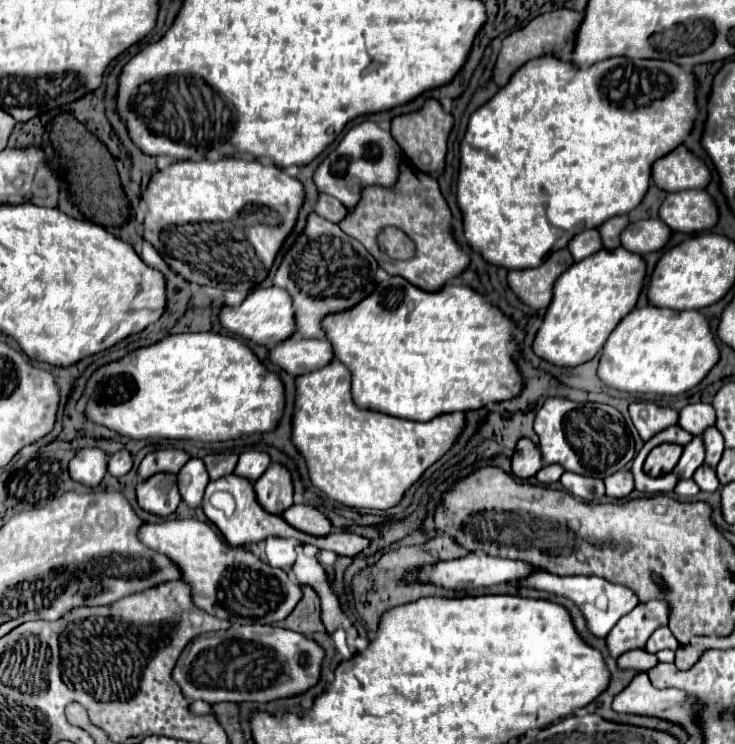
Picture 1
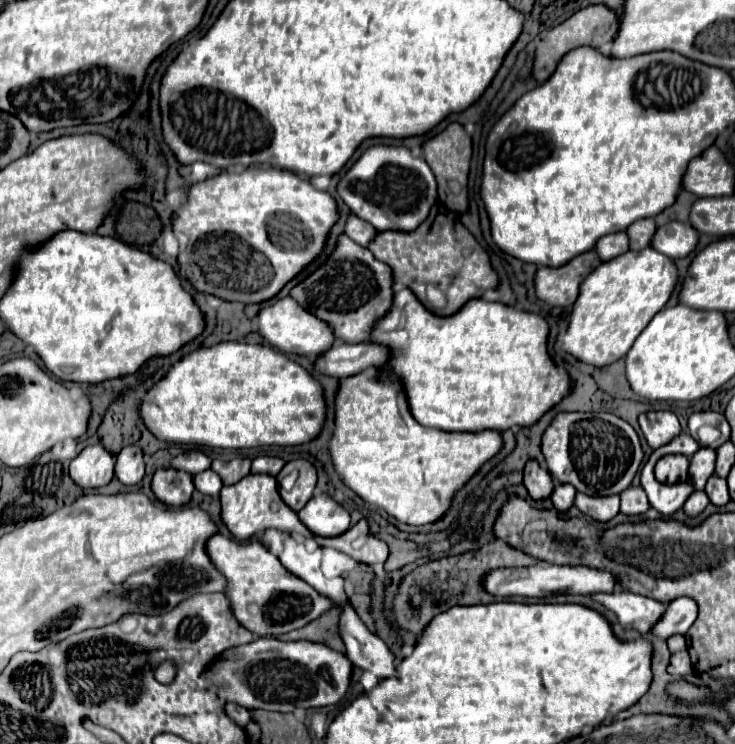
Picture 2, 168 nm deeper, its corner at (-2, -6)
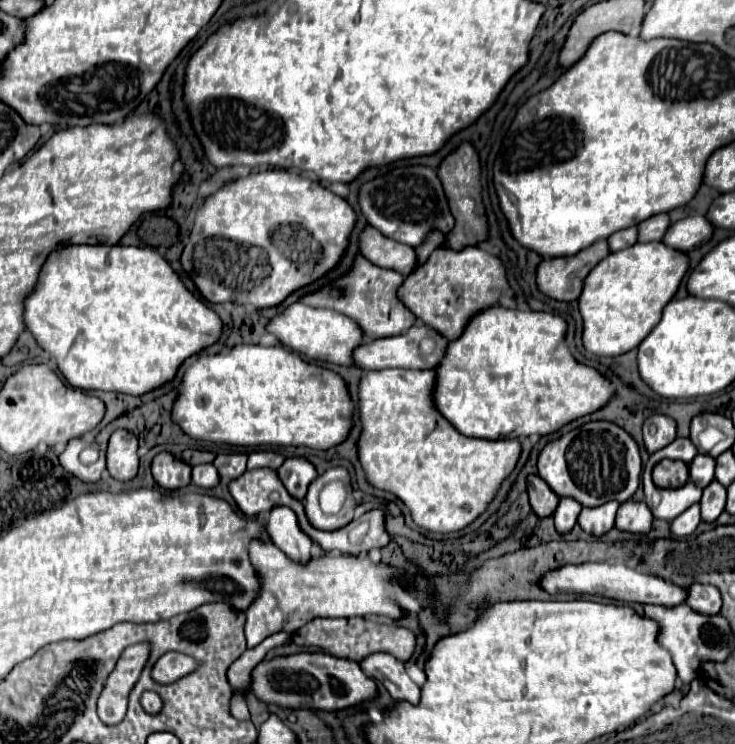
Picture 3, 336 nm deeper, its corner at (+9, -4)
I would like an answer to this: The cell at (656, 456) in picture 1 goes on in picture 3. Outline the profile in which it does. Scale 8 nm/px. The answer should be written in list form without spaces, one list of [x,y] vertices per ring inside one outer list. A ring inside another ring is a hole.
[[[661,460],[653,468],[653,482],[659,488],[681,488],[689,480],[689,466],[681,460]]]

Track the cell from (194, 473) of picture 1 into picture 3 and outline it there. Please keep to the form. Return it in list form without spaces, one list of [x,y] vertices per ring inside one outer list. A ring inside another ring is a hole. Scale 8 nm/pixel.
[[[213,464],[193,466],[193,482],[201,488],[213,488],[219,484],[219,474]]]

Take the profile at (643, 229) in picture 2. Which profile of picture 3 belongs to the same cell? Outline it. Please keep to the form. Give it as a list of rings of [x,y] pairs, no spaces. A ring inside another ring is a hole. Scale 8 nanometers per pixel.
[[[657,214],[645,222],[639,224],[639,242],[653,242],[653,240],[663,240],[665,232],[671,226],[669,214]]]

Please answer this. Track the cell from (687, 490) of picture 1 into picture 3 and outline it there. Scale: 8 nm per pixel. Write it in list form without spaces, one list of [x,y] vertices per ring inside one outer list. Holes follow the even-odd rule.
[[[695,504],[671,522],[671,532],[675,536],[689,536],[697,530],[699,522],[701,522],[701,512],[699,512],[699,504]]]

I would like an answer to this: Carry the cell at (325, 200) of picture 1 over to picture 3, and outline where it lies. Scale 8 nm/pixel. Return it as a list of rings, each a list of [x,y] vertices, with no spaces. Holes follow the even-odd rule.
[[[373,226],[365,228],[361,234],[361,252],[363,256],[373,262],[375,266],[395,270],[399,274],[409,276],[417,270],[417,254],[411,246],[395,242],[387,236],[383,236]]]

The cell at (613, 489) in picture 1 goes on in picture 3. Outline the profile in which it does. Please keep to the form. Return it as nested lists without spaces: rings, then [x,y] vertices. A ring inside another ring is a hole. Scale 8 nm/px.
[[[625,502],[625,506],[619,506],[615,526],[621,532],[649,534],[653,526],[653,514],[645,502]]]

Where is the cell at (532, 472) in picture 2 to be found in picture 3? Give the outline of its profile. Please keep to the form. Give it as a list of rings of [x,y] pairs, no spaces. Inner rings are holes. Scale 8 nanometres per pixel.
[[[529,476],[527,484],[529,484],[529,502],[533,512],[539,518],[553,516],[559,502],[557,494],[553,494],[553,490],[549,490],[549,486],[545,486],[545,480],[541,480],[539,476]]]

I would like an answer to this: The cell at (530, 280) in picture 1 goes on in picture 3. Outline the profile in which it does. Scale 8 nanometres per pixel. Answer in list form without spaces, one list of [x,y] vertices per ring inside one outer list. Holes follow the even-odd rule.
[[[601,240],[575,256],[543,258],[537,266],[539,290],[555,300],[577,300],[587,274],[609,254],[609,242]]]

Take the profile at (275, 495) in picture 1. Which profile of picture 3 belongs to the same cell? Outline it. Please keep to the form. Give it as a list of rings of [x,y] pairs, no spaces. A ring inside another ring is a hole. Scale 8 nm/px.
[[[298,456],[286,458],[277,473],[280,480],[283,480],[285,488],[289,490],[289,494],[299,500],[305,498],[309,484],[318,475],[315,466],[309,460]]]

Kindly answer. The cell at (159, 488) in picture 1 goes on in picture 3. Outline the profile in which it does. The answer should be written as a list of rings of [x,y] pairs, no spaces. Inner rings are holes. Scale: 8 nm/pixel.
[[[171,452],[157,454],[153,458],[151,472],[153,472],[153,478],[157,480],[157,484],[167,490],[183,488],[191,482],[191,466],[185,464],[181,458],[173,456]]]

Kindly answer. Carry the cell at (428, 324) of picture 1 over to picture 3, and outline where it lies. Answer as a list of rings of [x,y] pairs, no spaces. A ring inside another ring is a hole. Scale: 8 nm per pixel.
[[[491,306],[479,312],[459,340],[451,340],[447,354],[437,368],[437,410],[465,436],[499,440],[521,436],[547,436],[565,424],[605,408],[615,398],[615,386],[599,370],[575,360],[567,340],[567,322],[547,312],[521,312]]]

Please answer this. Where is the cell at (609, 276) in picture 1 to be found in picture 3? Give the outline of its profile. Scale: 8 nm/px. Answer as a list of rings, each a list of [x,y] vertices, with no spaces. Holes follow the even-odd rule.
[[[665,242],[635,244],[619,252],[611,252],[585,278],[579,298],[583,316],[583,344],[597,356],[619,356],[641,344],[659,324],[663,308],[673,300],[677,288],[689,268],[689,256]]]

